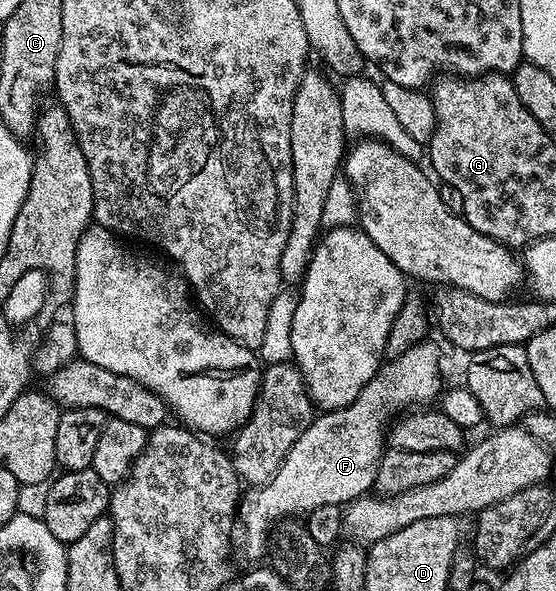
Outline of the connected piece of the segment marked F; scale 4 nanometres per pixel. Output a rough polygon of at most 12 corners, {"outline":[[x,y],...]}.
{"outline":[[417,344],[343,409],[322,411],[239,505],[257,562],[286,518],[377,483],[387,429],[441,392]]}

